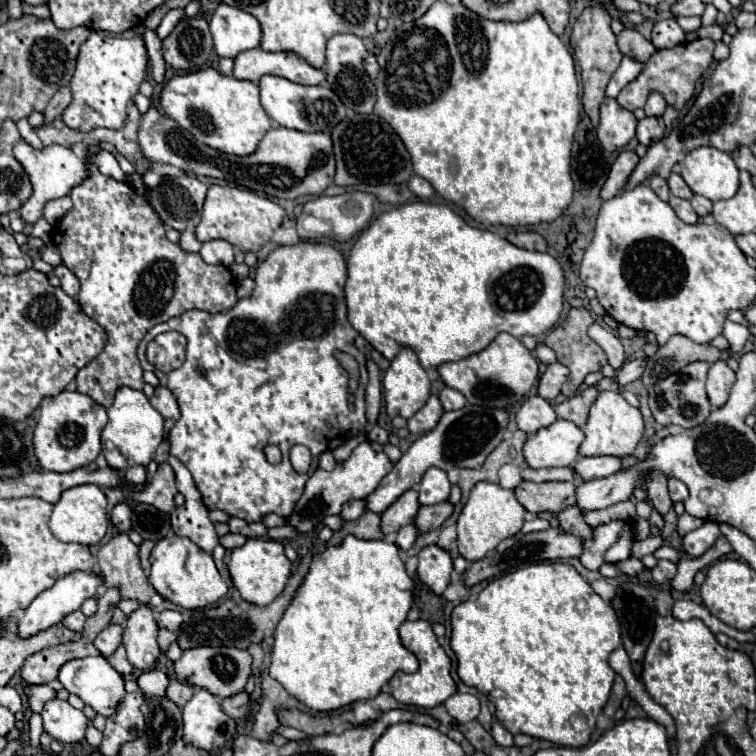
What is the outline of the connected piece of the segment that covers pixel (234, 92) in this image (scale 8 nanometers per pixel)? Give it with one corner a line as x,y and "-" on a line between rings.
214,68
178,74
162,88
162,108
186,128
198,142
234,156
250,156
256,152
264,134
272,128
272,120
260,104
260,90
256,82
234,80

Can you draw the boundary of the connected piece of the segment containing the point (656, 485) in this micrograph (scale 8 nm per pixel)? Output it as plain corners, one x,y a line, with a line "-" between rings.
654,472
654,476
650,476
648,480
648,502
652,504
652,508
658,510
658,514
668,514
668,510
672,508
672,500
668,496
668,488
666,488
666,478
658,476
658,472

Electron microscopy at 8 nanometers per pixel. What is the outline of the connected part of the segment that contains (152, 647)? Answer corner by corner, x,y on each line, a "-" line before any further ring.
140,606
126,622
124,628
124,648
128,652
128,660
136,670
150,670
154,668
156,660
160,658
160,648
156,642
158,626
152,616
152,610

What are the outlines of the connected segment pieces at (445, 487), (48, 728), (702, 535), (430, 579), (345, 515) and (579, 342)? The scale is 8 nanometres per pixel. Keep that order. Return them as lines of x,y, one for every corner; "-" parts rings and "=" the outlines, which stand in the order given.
428,468
422,482
418,484
418,502
422,506
434,506
448,498
450,482
444,470
=
54,698
44,704
40,716
44,722
44,732
48,732
54,740
62,744
72,744
84,738
88,718
82,710
72,708
68,702
=
704,522
700,528
696,528
684,536
684,550
688,556
698,558
718,540
718,536
720,536
718,524
716,522
=
426,546
418,552
418,578
434,592
442,594
450,582
452,558
438,546
=
352,500
352,502
346,502
342,506
342,512
340,512
340,518
344,522
350,522
350,520
356,520
364,514
364,502
362,500
=
572,308
570,314
568,314
568,318
566,318
564,322
560,322
556,328
552,328
552,330
548,332
546,340
544,340
544,344
550,346
550,348
556,352
558,362
570,368
570,376
568,376
568,380
566,380
564,386
562,386
562,394
564,394
564,396
574,396
576,390
578,390
578,386
584,382
584,378
586,378
590,372
598,372
598,370
608,362
608,360
606,360
606,354
602,352
602,348
598,348
598,344
594,344
594,342
588,338
588,334
586,334
586,330
588,330
588,326
590,326
592,322
594,322
594,320
592,320
592,316
590,316
588,310
584,310
584,308

